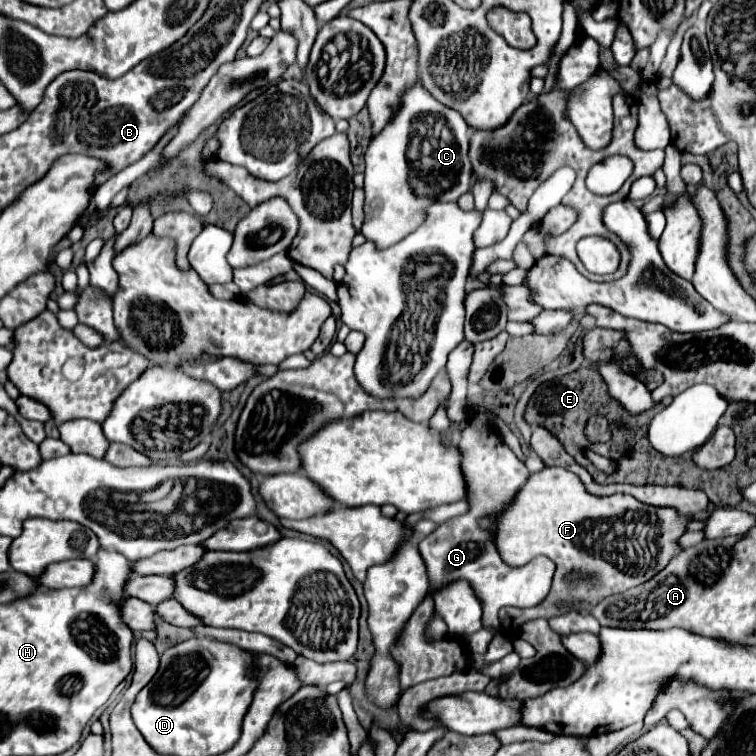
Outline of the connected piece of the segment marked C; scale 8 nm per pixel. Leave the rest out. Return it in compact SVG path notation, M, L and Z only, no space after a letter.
M417 83L403 95L401 111L397 119L381 131L381 135L373 137L369 149L365 153L365 223L361 233L367 241L377 243L377 247L389 247L401 239L405 239L411 231L415 231L423 221L427 207L435 201L457 201L463 193L473 187L473 167L469 161L469 143L471 129L465 119L457 115L457 111L449 111L441 107L423 87Z

